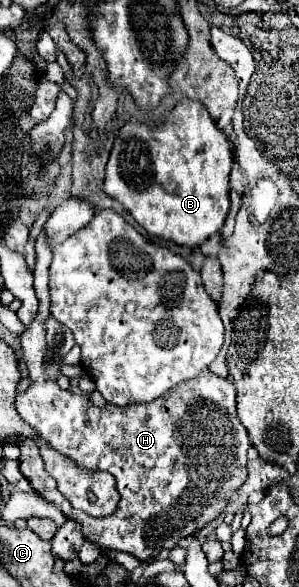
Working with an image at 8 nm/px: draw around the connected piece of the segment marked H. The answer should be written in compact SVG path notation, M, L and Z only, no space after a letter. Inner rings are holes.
M40 231L36 237L34 269L34 289L40 305L34 321L20 335L32 385L26 393L18 393L16 409L22 419L62 455L70 457L84 469L112 473L120 493L120 503L112 515L102 519L74 509L58 491L56 481L44 471L34 439L26 439L20 445L20 471L46 501L56 505L68 519L82 525L82 533L88 541L102 549L124 551L150 563L160 551L176 547L180 539L216 519L246 481L246 451L250 441L236 415L236 389L228 379L204 371L200 377L176 385L170 393L164 393L150 403L124 407L110 403L106 407L96 407L88 395L62 391L54 381L48 381L42 371L46 353L44 323L46 317L50 317L50 263L52 247L50 241L46 241L46 233Z

